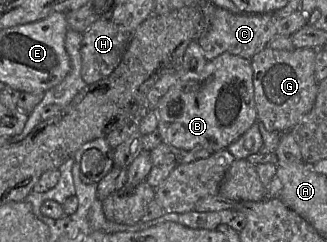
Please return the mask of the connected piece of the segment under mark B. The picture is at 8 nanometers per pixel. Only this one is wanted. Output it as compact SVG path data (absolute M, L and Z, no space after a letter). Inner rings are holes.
M222 53L207 61L200 72L177 70L177 81L154 108L162 143L184 150L205 148L216 152L226 149L245 133L257 121L250 61Z

